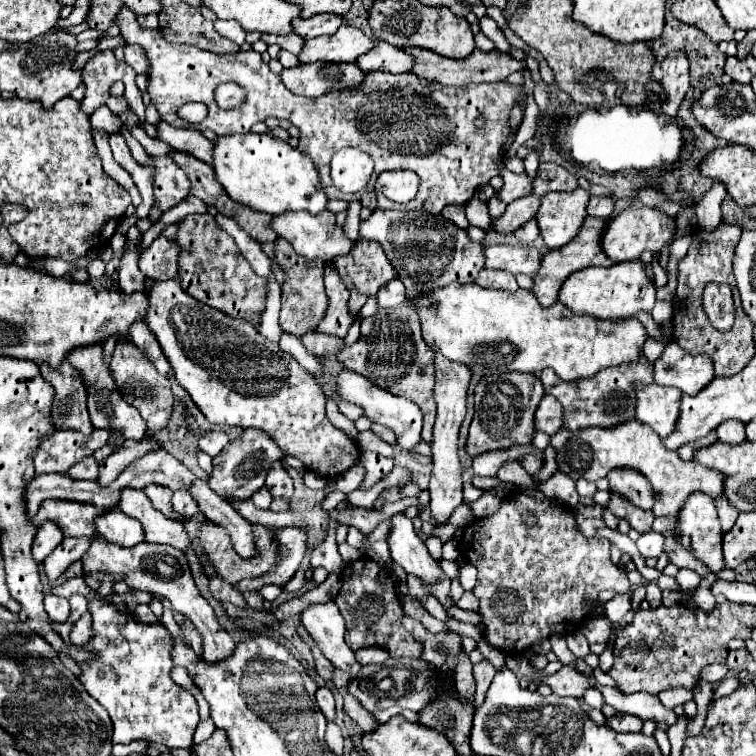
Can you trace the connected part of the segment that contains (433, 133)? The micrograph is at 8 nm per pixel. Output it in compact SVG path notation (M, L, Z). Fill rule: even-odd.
M122 7L118 13L118 19L114 19L114 25L120 27L120 35L126 39L126 43L138 43L150 61L150 71L148 71L148 95L158 109L160 117L168 121L174 127L190 127L186 121L176 117L176 109L184 103L190 101L200 101L208 107L208 117L196 125L196 129L208 127L218 135L228 135L228 133L248 133L250 127L258 121L266 121L268 117L278 117L278 119L288 119L292 125L300 129L300 151L304 151L312 161L314 167L318 169L322 189L326 191L328 199L346 199L350 201L350 195L344 195L333 185L330 175L330 159L332 155L342 149L342 147L358 147L366 151L374 159L374 173L370 183L366 185L366 191L374 189L376 177L382 171L390 169L410 169L420 177L420 189L418 195L410 203L394 203L382 193L378 193L378 209L398 209L398 211L412 211L412 209L426 209L432 215L440 215L440 211L446 205L464 205L470 201L480 185L486 185L494 175L500 175L498 171L498 159L504 157L504 141L510 133L508 127L508 117L512 111L514 101L520 97L524 99L524 89L522 85L506 85L506 83L480 83L480 85L468 85L468 87L444 87L438 83L430 83L426 79L420 79L412 73L366 73L366 83L358 89L350 91L332 91L326 93L318 99L310 97L300 97L290 93L282 79L274 75L268 65L260 59L256 51L242 51L234 55L214 55L210 51L202 51L198 47L188 47L188 45L174 45L164 41L164 35L158 29L140 29L136 15L128 9ZM226 81L236 81L240 83L248 97L246 103L240 109L234 111L222 111L216 107L214 101L214 89L220 83ZM478 115L484 115L484 127L476 129L474 119Z

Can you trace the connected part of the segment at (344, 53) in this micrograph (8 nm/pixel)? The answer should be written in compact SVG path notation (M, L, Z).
M340 25L334 35L322 35L306 41L302 47L302 55L298 55L300 63L354 63L360 55L368 53L374 47L374 41L368 39L360 29L350 25Z

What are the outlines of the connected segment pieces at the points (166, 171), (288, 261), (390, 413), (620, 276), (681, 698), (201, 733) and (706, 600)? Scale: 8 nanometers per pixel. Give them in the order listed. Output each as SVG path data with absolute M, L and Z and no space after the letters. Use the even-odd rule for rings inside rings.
M126 123L120 125L118 133L122 133L126 137L126 143L132 151L134 161L144 167L154 169L154 205L160 211L168 211L170 207L178 205L182 199L188 197L190 181L188 181L186 173L182 169L178 169L172 159L168 159L166 155L164 157L148 155L144 151L144 147L130 135Z
M278 239L276 241L276 263L286 273L286 283L282 285L282 311L280 311L282 331L292 333L296 337L308 331L314 331L328 307L328 297L324 293L324 261L304 259L298 253L294 253L290 243L286 243L284 239Z
M342 369L338 375L336 375L336 389L338 389L338 395L340 399L348 401L348 403L354 403L358 405L364 415L372 421L372 423L380 423L384 427L390 427L394 433L396 433L396 439L398 439L398 445L402 449L412 449L418 441L420 441L420 431L422 431L422 411L408 399L404 397L396 397L380 387L376 387L374 383L370 383L370 379L354 373L354 371L348 371L348 369Z
M624 261L614 263L612 267L586 267L566 279L562 291L558 293L558 301L564 303L576 315L590 315L596 319L628 319L634 317L636 311L652 311L656 301L656 285L648 281L646 271L640 261Z
M677 688L659 693L658 699L660 699L660 703L662 703L664 707L674 709L674 707L678 707L678 705L684 705L686 701L693 700L693 692L692 690Z
M206 719L206 721L200 721L198 723L198 729L196 729L196 735L194 735L194 743L200 743L204 739L208 739L212 733L214 733L214 721L212 719Z
M711 572L704 577L693 595L694 601L699 608L705 611L711 611L716 606L714 595L710 591L710 587L718 580L716 573Z

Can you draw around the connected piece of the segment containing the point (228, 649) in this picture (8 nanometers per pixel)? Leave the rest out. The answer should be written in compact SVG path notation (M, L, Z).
M94 533L90 549L86 551L86 555L80 561L84 565L84 575L106 573L106 575L114 577L116 581L124 581L132 589L140 589L154 597L168 599L172 609L186 615L202 633L202 637L204 637L202 657L206 659L206 663L220 663L222 659L228 659L230 655L234 655L236 643L234 643L232 635L218 625L210 603L198 593L192 573L188 569L188 559L182 551L178 551L170 545L156 545L156 543L146 543L146 541L134 545L134 547L118 547L114 543L102 541L100 535Z

